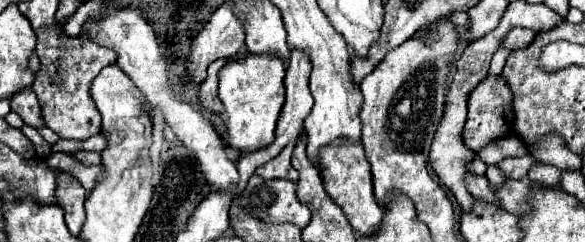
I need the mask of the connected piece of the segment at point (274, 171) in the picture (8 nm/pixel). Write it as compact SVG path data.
M288 144L276 158L272 158L270 162L266 162L264 166L260 166L256 170L258 176L262 178L284 178L284 180L290 180L290 182L296 182L298 180L298 172L292 168L290 164L290 158L292 158L292 150L294 150L294 144Z

